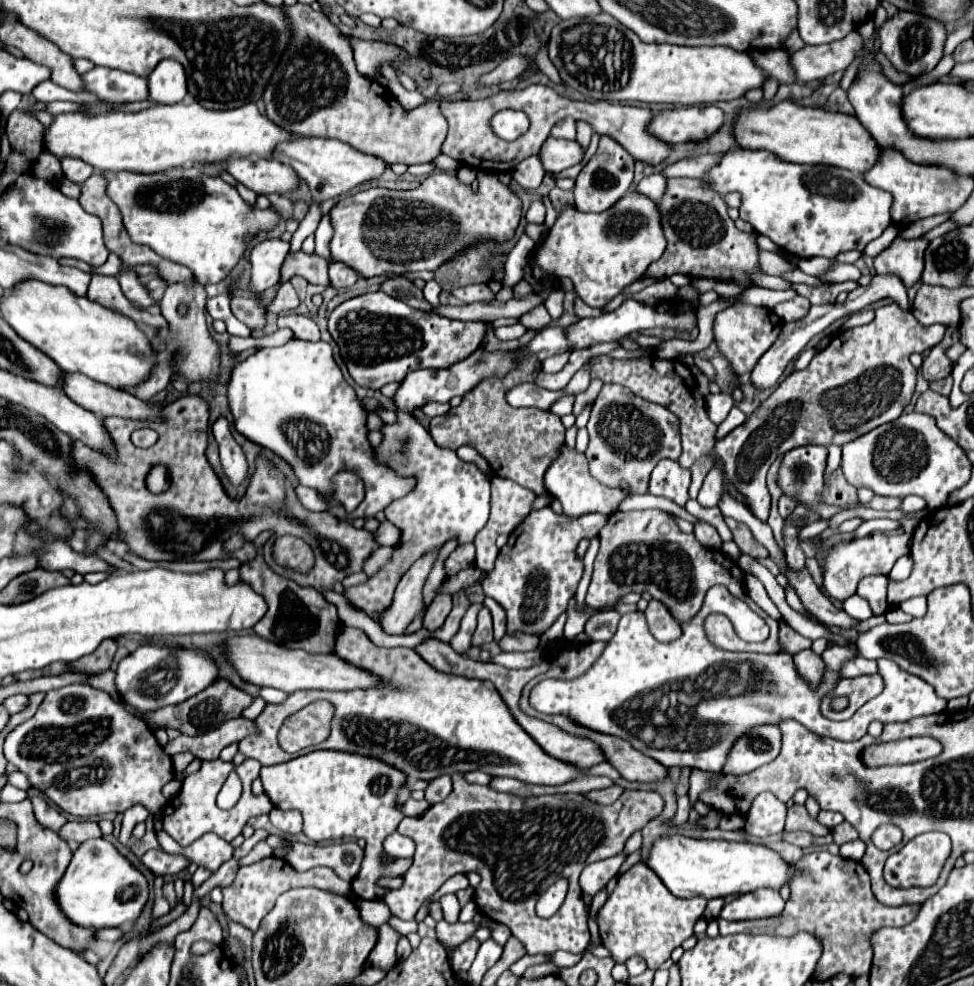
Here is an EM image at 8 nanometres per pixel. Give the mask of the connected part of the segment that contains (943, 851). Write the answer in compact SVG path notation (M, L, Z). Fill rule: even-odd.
M943 832L919 834L917 838L913 838L909 844L905 844L903 848L899 848L897 852L893 852L887 858L883 871L885 881L895 888L913 888L913 886L925 888L925 886L931 886L931 882L933 884L937 882L949 854L951 854L951 838L947 834L943 834ZM900 878L903 878L903 886L898 886Z

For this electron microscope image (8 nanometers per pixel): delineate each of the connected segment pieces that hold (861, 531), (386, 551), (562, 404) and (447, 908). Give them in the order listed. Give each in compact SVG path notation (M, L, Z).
M867 520L855 530L855 538L864 537L875 530L901 530L903 526L897 520Z
M379 548L377 552L373 552L373 554L369 556L369 560L365 562L365 574L371 576L371 574L375 574L377 570L381 570L381 566L389 564L391 554L393 554L391 548Z
M565 396L557 400L551 408L555 414L573 414L573 396Z
M445 894L439 902L441 902L441 906L443 906L445 920L455 922L457 916L459 916L459 910L461 910L461 906L459 906L459 902L457 902L457 896L455 896L455 894Z

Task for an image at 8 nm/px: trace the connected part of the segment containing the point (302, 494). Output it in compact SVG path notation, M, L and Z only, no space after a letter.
M297 486L295 492L297 492L299 502L301 502L305 508L315 510L315 512L323 512L323 510L327 510L327 498L319 496L315 490L305 488L305 486Z

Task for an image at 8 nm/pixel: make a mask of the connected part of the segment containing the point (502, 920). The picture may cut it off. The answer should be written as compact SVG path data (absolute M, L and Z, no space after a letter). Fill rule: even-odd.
M453 774L453 792L449 794L447 800L431 806L423 816L405 818L399 824L399 834L413 838L417 844L417 850L415 850L411 868L403 876L405 884L399 890L391 890L385 896L385 902L397 918L413 920L421 902L429 898L433 892L437 892L447 878L459 872L463 874L477 872L481 876L481 884L475 888L477 908L491 920L511 928L513 936L521 940L527 954L553 954L557 950L581 954L589 944L587 912L583 904L583 892L579 888L581 870L591 862L605 860L621 852L627 838L635 830L641 830L649 822L649 818L657 816L661 810L663 810L663 802L659 802L659 794L655 792L625 790L613 804L601 806L601 804L589 802L581 794L519 798L513 794L495 792L489 786L469 784L461 778L461 774ZM559 878L565 878L569 882L569 892L561 908L551 918L537 916L535 902Z

